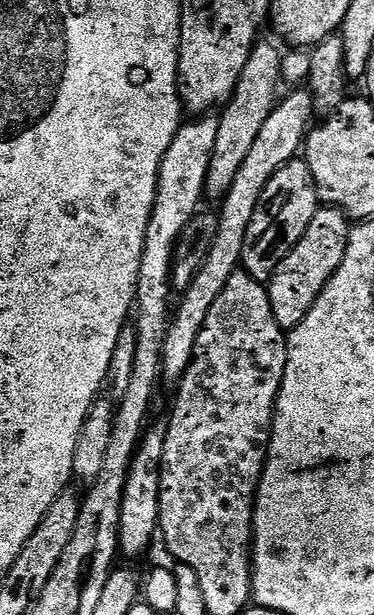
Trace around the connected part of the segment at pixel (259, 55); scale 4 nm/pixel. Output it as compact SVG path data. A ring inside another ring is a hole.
M257 40L252 46L250 59L246 59L246 67L242 67L242 75L238 75L238 87L234 87L232 97L223 106L219 114L220 122L218 123L218 136L214 142L214 155L210 155L210 171L206 171L206 183L204 192L209 198L222 199L230 191L230 186L234 184L234 178L238 176L238 171L246 159L246 154L250 152L253 144L258 140L258 134L262 131L262 123L270 119L270 115L276 109L278 92L276 88L281 88L280 68L284 53L272 41Z

